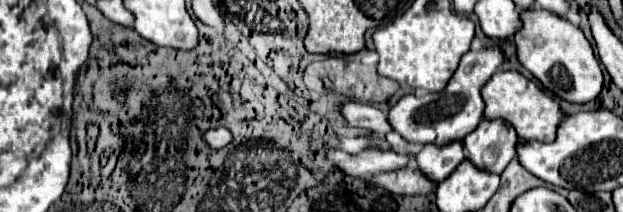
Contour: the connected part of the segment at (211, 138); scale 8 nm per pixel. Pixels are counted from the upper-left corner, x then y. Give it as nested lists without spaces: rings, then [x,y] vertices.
[[[214,128],[214,130],[206,130],[202,140],[210,146],[210,148],[224,148],[226,144],[232,142],[232,134],[226,128]]]

